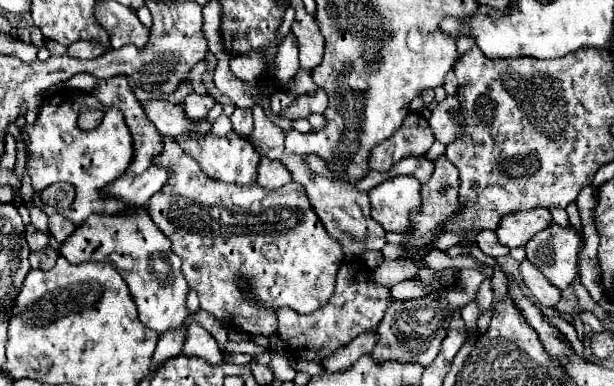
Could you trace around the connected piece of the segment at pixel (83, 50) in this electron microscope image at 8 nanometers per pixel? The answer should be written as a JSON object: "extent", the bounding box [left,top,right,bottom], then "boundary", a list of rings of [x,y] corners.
{"extent":[67,41,107,59],"boundary":[[[75,41],[73,45],[67,47],[67,55],[77,57],[77,59],[97,59],[105,51],[107,49],[101,43],[95,43],[95,41]]]}

